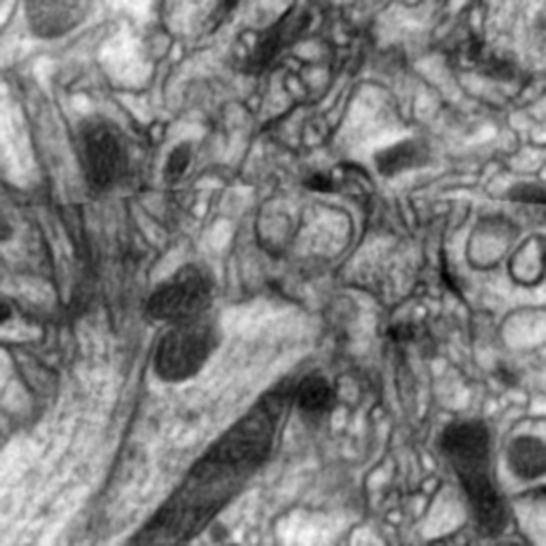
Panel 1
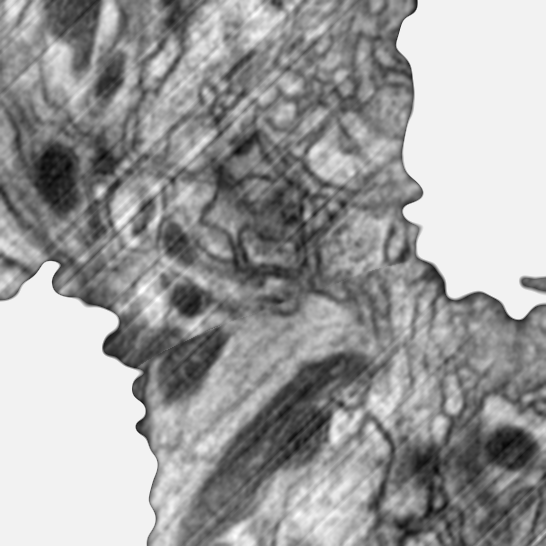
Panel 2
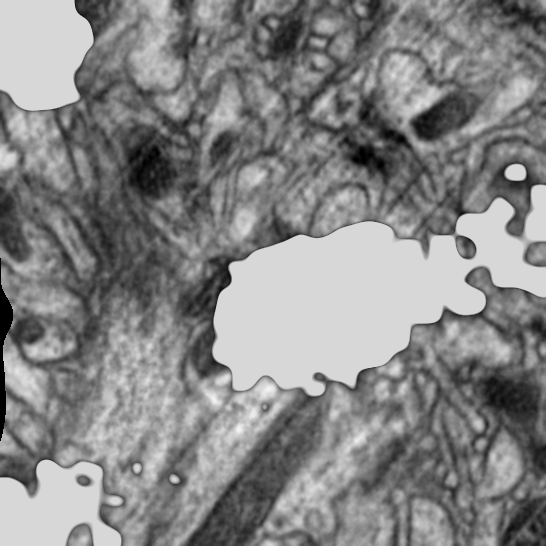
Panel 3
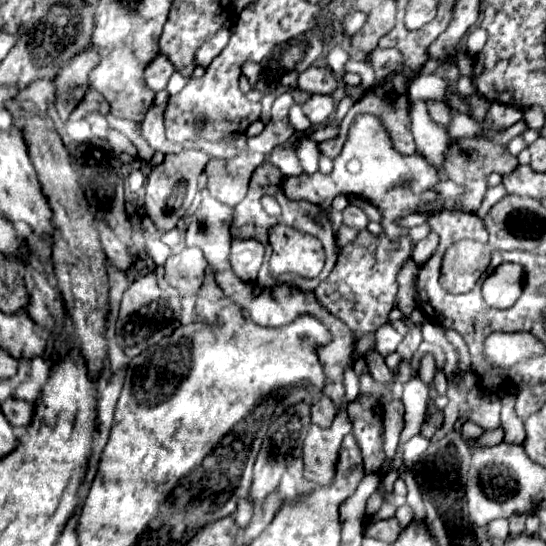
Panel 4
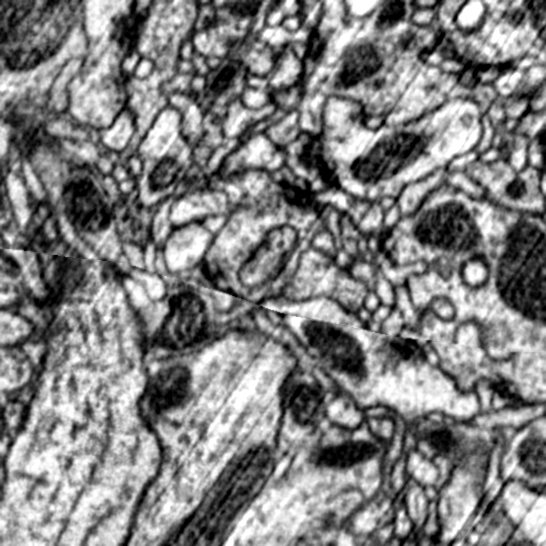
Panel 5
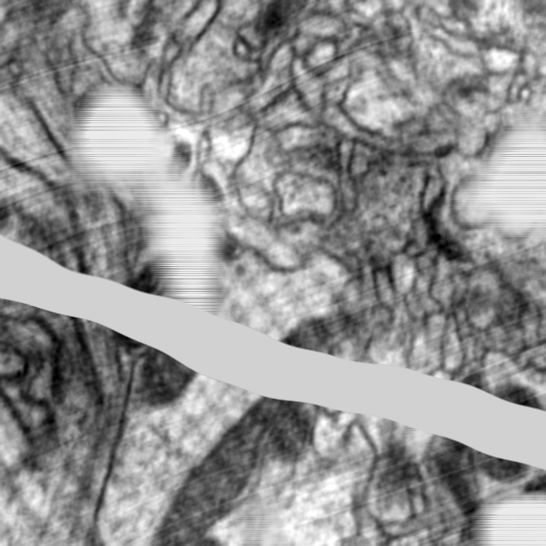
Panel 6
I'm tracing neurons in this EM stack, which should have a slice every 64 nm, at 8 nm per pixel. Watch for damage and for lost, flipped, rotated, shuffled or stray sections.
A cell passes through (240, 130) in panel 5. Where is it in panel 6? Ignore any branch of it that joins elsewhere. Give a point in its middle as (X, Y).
(277, 82)

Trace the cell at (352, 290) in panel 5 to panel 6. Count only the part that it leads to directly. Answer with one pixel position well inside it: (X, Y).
(390, 197)

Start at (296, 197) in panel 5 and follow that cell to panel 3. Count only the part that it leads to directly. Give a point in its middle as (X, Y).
(340, 163)

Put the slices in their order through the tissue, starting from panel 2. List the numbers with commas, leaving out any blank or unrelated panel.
2, 6, 4, 1, 3, 5

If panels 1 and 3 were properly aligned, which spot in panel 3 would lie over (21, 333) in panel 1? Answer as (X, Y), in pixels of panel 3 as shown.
(56, 351)

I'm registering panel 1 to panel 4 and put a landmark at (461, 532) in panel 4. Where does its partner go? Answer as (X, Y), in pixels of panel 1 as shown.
(486, 506)

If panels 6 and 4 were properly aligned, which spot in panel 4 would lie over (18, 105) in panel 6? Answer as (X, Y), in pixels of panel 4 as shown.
(11, 148)

